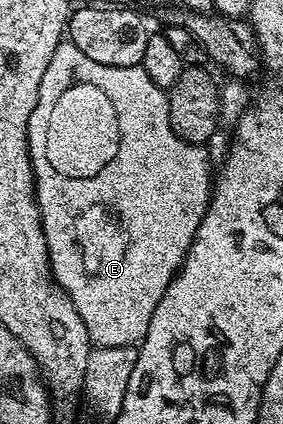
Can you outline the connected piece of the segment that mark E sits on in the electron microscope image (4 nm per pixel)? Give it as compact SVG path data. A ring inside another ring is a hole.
M71 40L59 42L57 51L53 51L53 59L49 59L49 67L45 67L45 75L41 75L41 91L37 95L37 107L33 107L33 115L29 115L27 124L27 146L31 152L31 171L35 176L35 202L39 204L39 214L43 220L43 234L47 240L47 254L51 260L51 275L56 285L70 297L77 307L81 319L87 328L87 334L98 347L125 347L142 342L147 334L149 319L153 319L153 311L157 311L157 303L161 303L161 295L175 278L175 274L183 266L189 247L197 235L197 227L201 227L201 219L211 201L213 184L213 165L207 162L207 149L202 145L190 145L176 135L169 119L169 103L167 93L145 75L142 65L133 67L105 67L105 63L93 63L89 55L77 51Z

